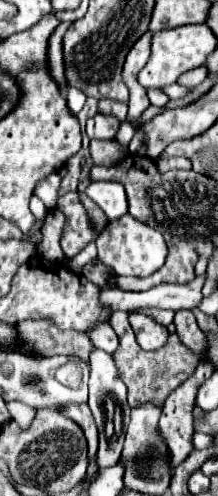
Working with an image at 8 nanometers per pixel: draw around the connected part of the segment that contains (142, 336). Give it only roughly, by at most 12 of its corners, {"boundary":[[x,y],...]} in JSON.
{"boundary":[[130,313],[138,345],[156,351],[168,329],[144,313]]}

